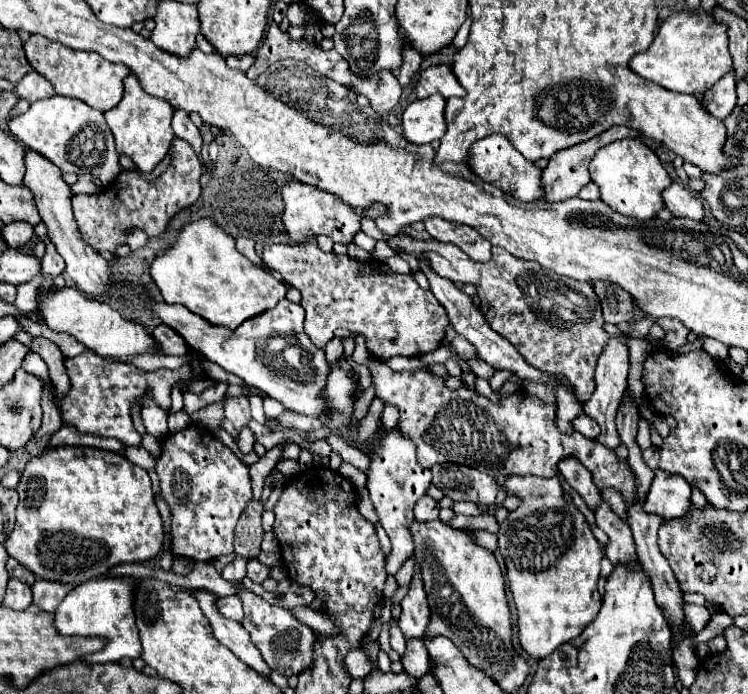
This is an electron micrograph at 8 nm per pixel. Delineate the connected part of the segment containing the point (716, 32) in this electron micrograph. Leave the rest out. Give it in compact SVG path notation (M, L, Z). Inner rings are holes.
M702 9L676 11L660 25L650 47L632 57L630 69L640 77L662 85L668 91L704 93L732 69L726 27L724 23L716 23L714 15Z

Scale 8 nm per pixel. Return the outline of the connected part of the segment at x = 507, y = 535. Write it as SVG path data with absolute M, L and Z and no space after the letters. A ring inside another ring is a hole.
M534 475L524 477L508 477L500 483L500 487L520 499L520 505L506 521L500 523L498 531L498 547L504 555L508 567L508 585L514 595L514 603L518 609L518 629L520 629L520 645L522 649L534 657L548 657L558 645L578 637L588 623L598 615L602 601L598 593L600 579L600 561L604 557L604 547L594 537L586 517L574 503L564 499L564 489L558 477L542 479Z

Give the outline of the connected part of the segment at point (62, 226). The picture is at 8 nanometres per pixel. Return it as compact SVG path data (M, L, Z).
M26 151L26 175L24 175L24 185L34 193L40 217L48 229L48 239L54 243L56 251L62 255L62 259L66 261L66 273L68 277L84 291L90 295L100 295L104 291L110 289L112 283L112 275L108 269L108 261L102 259L82 237L78 231L78 225L72 217L72 193L70 187L62 181L62 171L48 163L48 159L40 157L38 153Z

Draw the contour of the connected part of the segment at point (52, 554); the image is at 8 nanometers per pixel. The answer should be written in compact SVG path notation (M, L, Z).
M48 447L28 461L26 469L20 473L16 493L20 497L16 525L4 547L10 557L28 567L36 577L66 583L88 581L106 575L120 563L154 559L164 545L162 517L154 503L150 475L120 453L96 447Z

